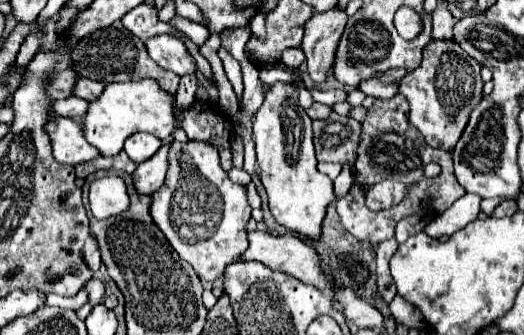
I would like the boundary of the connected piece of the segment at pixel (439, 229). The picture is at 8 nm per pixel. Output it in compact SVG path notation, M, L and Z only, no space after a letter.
M464 194L462 198L458 198L454 202L452 208L448 208L446 212L438 214L436 218L432 218L428 222L428 226L424 228L424 232L430 238L440 238L440 236L450 236L456 230L464 228L468 222L476 220L478 212L480 212L480 196L476 194Z

